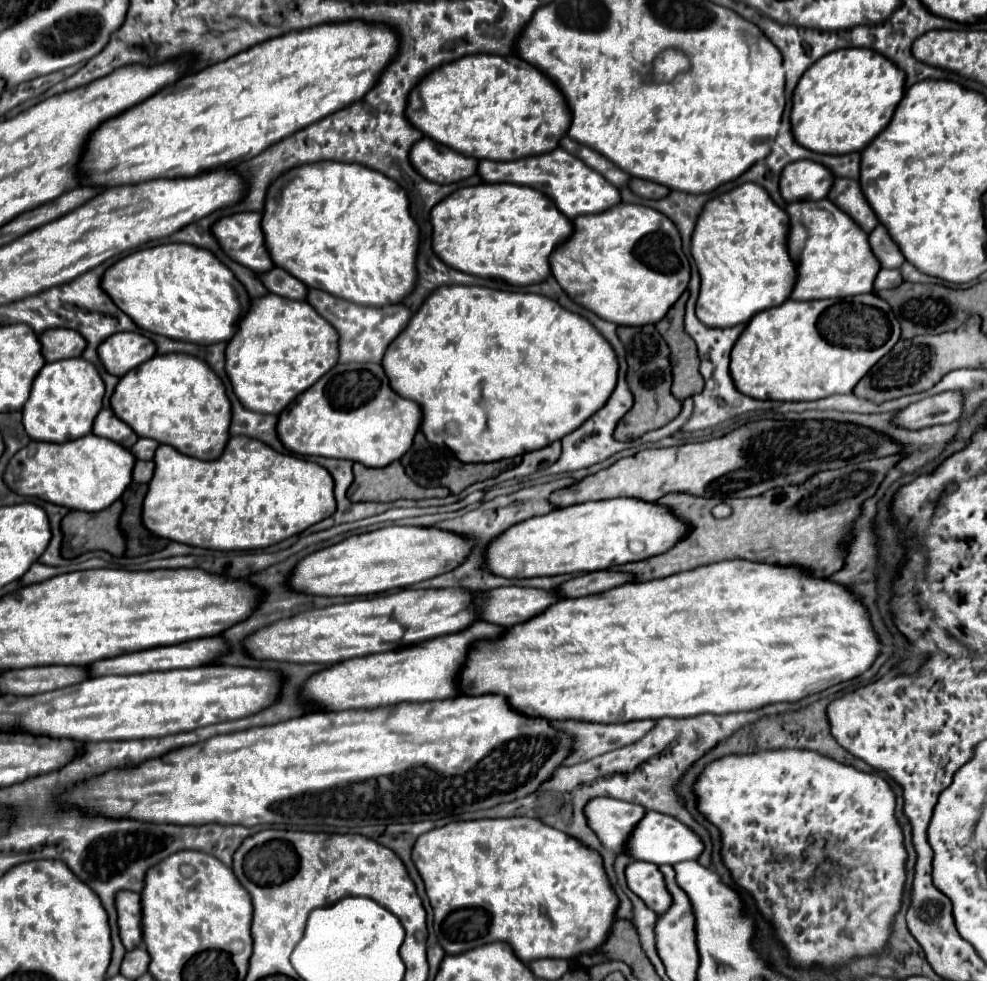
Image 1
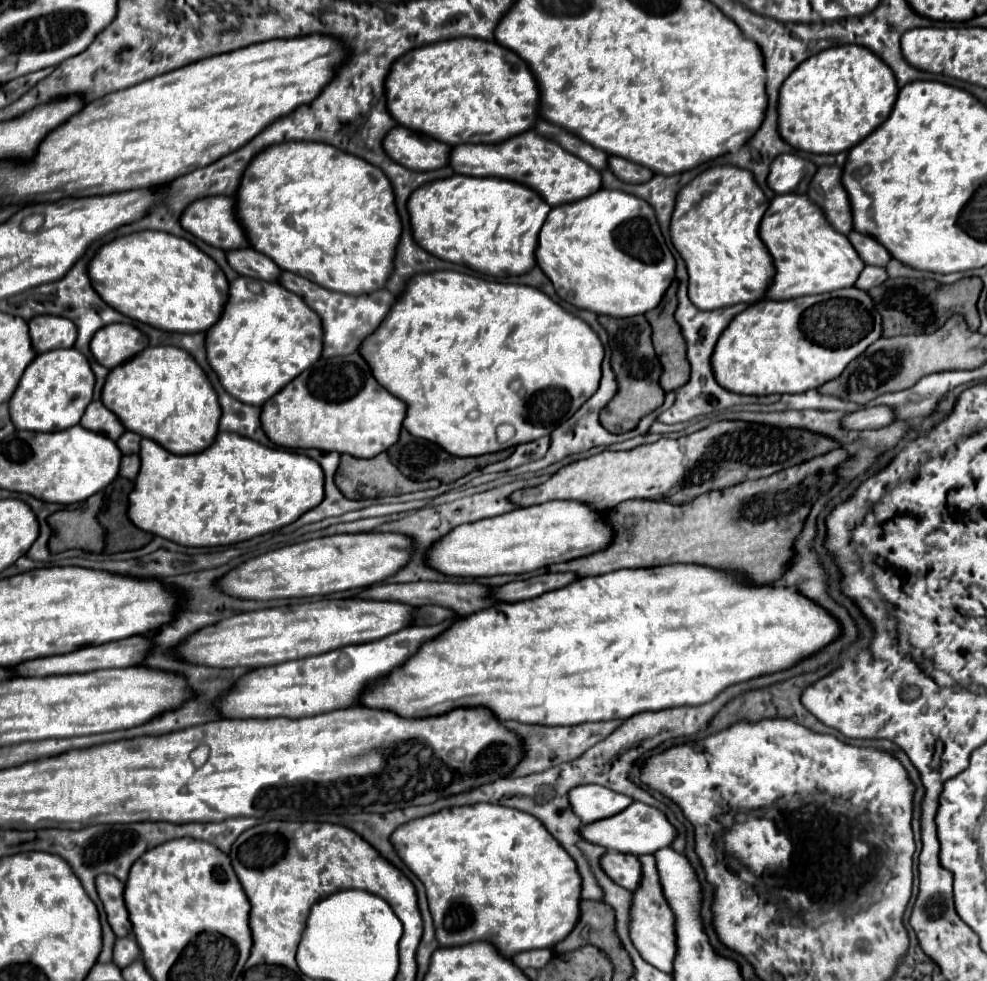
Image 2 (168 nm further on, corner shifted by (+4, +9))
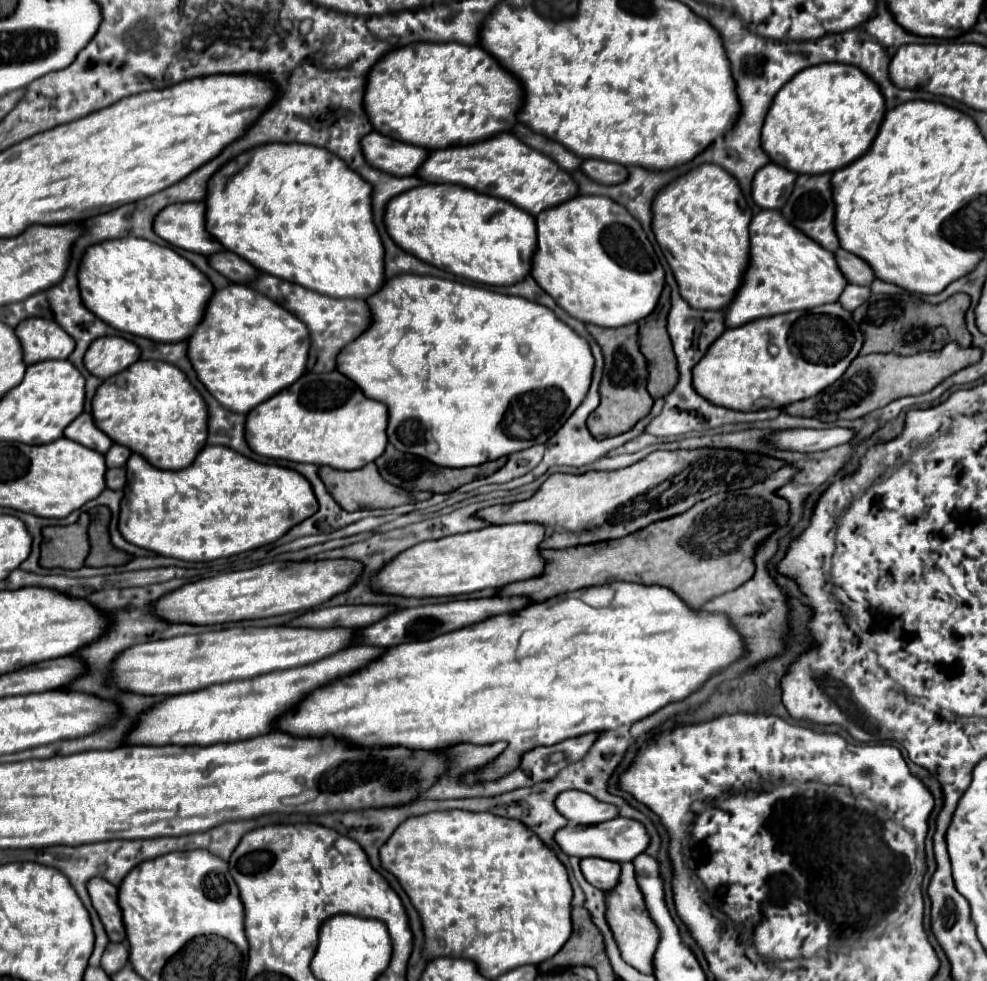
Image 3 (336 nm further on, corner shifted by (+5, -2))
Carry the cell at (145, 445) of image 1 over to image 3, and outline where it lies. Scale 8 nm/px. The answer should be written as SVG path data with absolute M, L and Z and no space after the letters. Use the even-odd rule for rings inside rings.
M113 444L111 450L105 454L105 460L107 460L109 468L115 468L115 466L125 466L127 460L129 460L129 456L131 456L131 450L127 446Z

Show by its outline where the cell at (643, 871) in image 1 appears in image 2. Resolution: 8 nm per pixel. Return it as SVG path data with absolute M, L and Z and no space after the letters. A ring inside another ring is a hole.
M606 851L600 857L602 869L606 871L606 875L610 875L610 879L614 879L614 883L626 887L628 891L634 891L640 883L640 861L636 855L626 855L626 853L618 853L618 851Z

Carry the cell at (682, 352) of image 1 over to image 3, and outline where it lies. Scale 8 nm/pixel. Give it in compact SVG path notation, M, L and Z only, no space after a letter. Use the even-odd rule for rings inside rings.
M665 286L661 300L649 318L639 322L639 342L641 352L649 364L649 384L647 390L653 398L667 396L673 386L677 386L679 370L677 358L673 354L673 346L667 334L667 314L671 308L671 288Z

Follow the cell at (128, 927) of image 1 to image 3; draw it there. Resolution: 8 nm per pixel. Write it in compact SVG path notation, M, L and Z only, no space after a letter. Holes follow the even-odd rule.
M91 878L87 888L89 888L93 908L97 910L109 940L123 942L125 940L125 926L123 926L123 914L119 908L117 886L113 886L111 882L105 882L103 878Z

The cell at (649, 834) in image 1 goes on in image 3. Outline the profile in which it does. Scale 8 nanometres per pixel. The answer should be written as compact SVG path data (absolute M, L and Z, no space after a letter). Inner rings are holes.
M613 818L611 822L601 822L597 826L565 826L557 832L557 844L561 846L561 850L569 856L577 856L577 858L605 858L605 860L613 860L613 862L629 862L635 860L639 854L643 854L649 844L651 844L651 836L647 834L645 826L639 820L633 818Z

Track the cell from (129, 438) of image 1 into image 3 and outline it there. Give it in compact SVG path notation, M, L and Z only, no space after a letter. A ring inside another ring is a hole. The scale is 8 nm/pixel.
M83 412L79 418L75 418L65 428L65 438L73 440L73 442L79 442L79 444L83 444L91 450L101 452L101 454L105 454L113 444L113 440L95 426L93 416L89 412Z

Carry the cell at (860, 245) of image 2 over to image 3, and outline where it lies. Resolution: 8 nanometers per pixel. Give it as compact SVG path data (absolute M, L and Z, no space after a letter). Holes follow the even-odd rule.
M837 250L835 258L841 266L841 272L845 274L845 278L849 278L849 284L861 284L861 286L871 286L871 282L875 280L875 272L873 268L859 256L855 256L853 252L847 250Z

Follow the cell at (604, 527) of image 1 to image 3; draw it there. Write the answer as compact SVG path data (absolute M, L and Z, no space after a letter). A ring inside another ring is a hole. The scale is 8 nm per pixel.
M537 522L487 526L475 532L453 534L441 540L421 542L401 552L377 576L373 586L387 594L401 596L459 596L485 588L501 588L525 578L541 576L545 558L541 556L541 542L545 540L545 526Z

